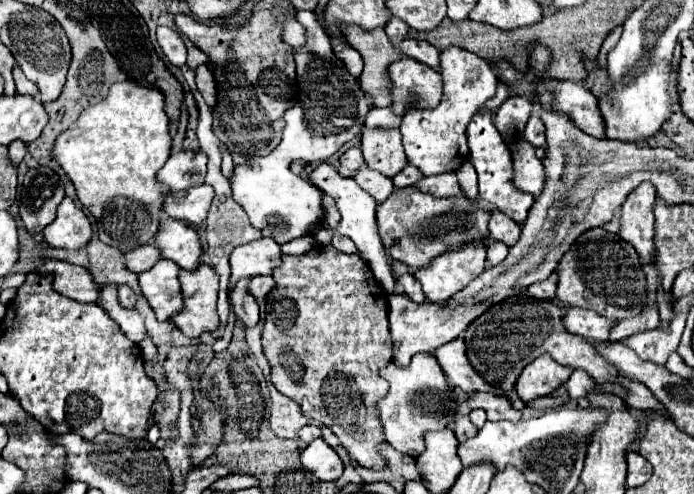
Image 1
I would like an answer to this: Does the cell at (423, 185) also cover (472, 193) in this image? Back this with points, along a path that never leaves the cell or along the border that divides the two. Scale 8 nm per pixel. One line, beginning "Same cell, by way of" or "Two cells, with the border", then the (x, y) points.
Two cells, with the border (455, 172), (462, 194)

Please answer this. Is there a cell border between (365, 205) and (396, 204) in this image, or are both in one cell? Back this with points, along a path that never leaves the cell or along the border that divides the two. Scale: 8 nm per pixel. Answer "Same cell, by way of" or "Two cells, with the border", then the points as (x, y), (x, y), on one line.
Two cells, with the border (377, 205), (376, 220), (379, 228), (380, 238), (381, 241), (384, 243), (384, 248), (386, 249), (386, 252), (392, 259)

